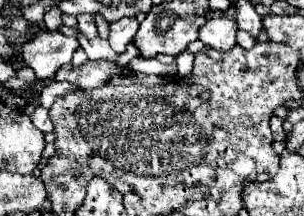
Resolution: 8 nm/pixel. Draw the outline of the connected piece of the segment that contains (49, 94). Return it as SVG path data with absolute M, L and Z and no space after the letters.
M52 83L52 85L48 85L48 87L42 89L42 93L40 93L40 97L38 97L38 103L40 103L42 107L50 109L56 97L60 97L60 95L64 95L64 93L68 93L68 91L76 91L76 89L80 89L80 87L76 87L76 85L72 85L72 83Z

